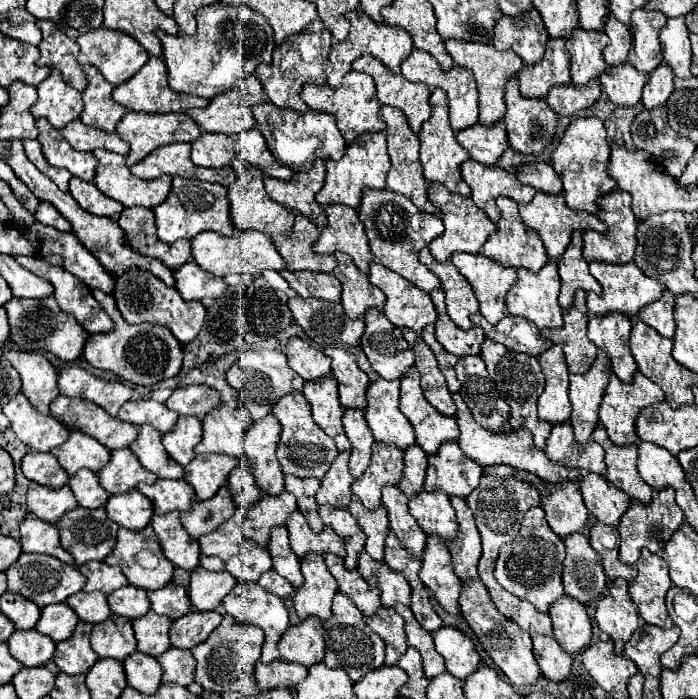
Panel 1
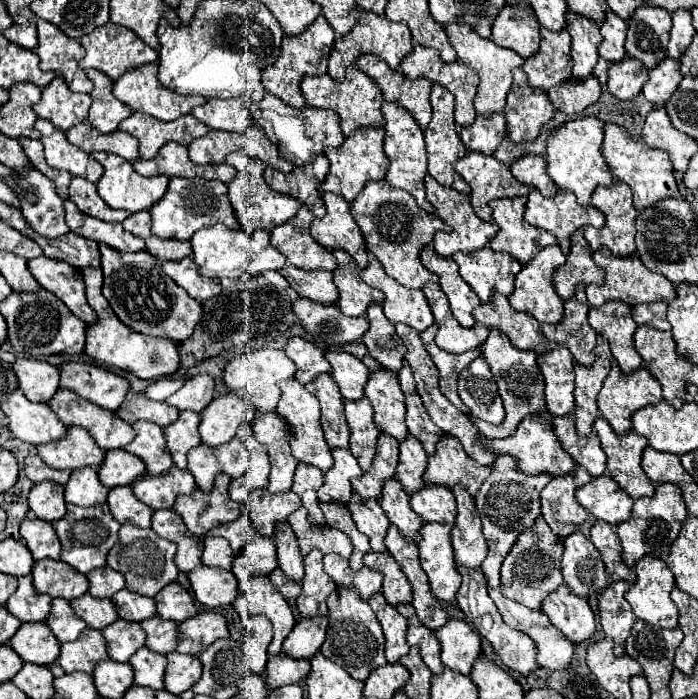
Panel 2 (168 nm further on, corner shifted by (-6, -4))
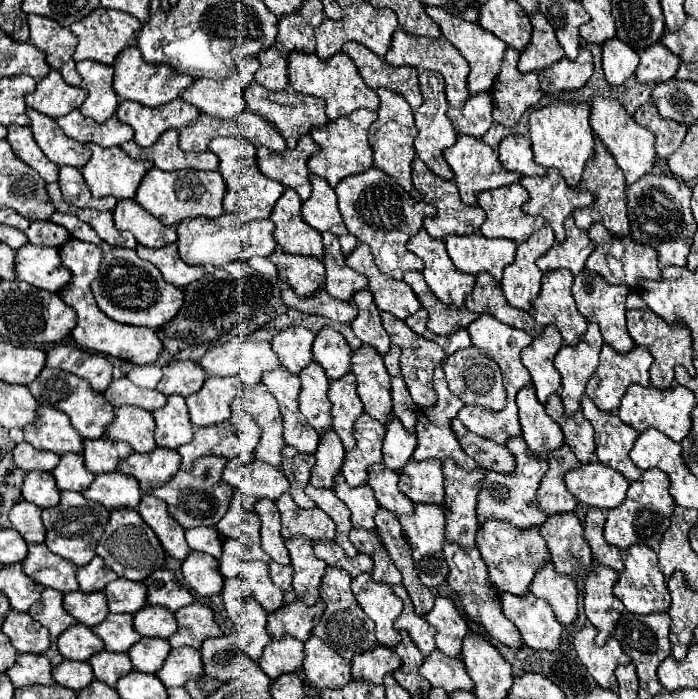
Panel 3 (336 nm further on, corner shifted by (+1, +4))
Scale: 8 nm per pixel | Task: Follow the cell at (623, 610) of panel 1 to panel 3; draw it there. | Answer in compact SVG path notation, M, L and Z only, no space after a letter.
M603 565L595 567L587 579L585 579L585 615L587 619L597 627L597 643L603 645L611 631L615 629L621 613L623 603L613 595L613 585L617 581L617 573L613 569L607 569Z

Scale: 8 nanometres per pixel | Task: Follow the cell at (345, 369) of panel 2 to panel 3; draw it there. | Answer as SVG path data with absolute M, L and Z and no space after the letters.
M323 327L317 333L311 351L313 351L313 359L323 365L329 379L341 379L351 367L349 359L353 351L347 345L345 337L331 327Z

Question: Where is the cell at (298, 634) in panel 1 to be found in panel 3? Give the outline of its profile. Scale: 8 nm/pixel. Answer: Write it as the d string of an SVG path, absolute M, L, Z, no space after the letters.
M319 599L315 605L305 605L303 601L293 601L289 605L279 607L277 611L269 613L267 631L273 639L283 635L291 635L299 641L305 641L311 635L311 629L323 615L323 601Z

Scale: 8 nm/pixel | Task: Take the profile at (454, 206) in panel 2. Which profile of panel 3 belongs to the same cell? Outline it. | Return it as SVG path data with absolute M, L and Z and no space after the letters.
M419 157L413 159L411 169L413 169L413 185L415 185L417 191L421 191L423 201L437 207L437 215L423 221L423 227L427 229L427 233L431 237L445 239L449 235L471 235L471 233L479 233L481 231L481 223L485 219L485 211L479 205L475 205L475 207L463 205L461 197L459 197L459 191L457 191L453 181L445 181L445 179L437 177L433 171L429 171L429 167Z

